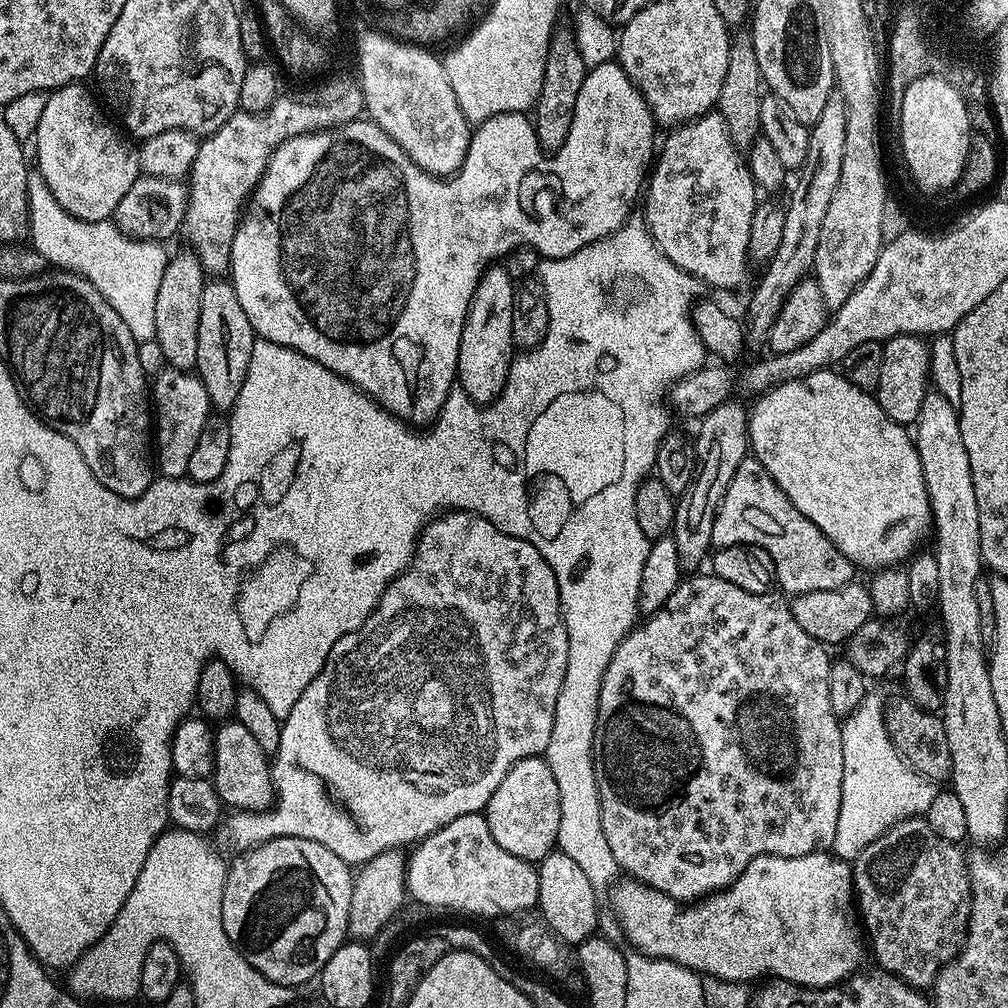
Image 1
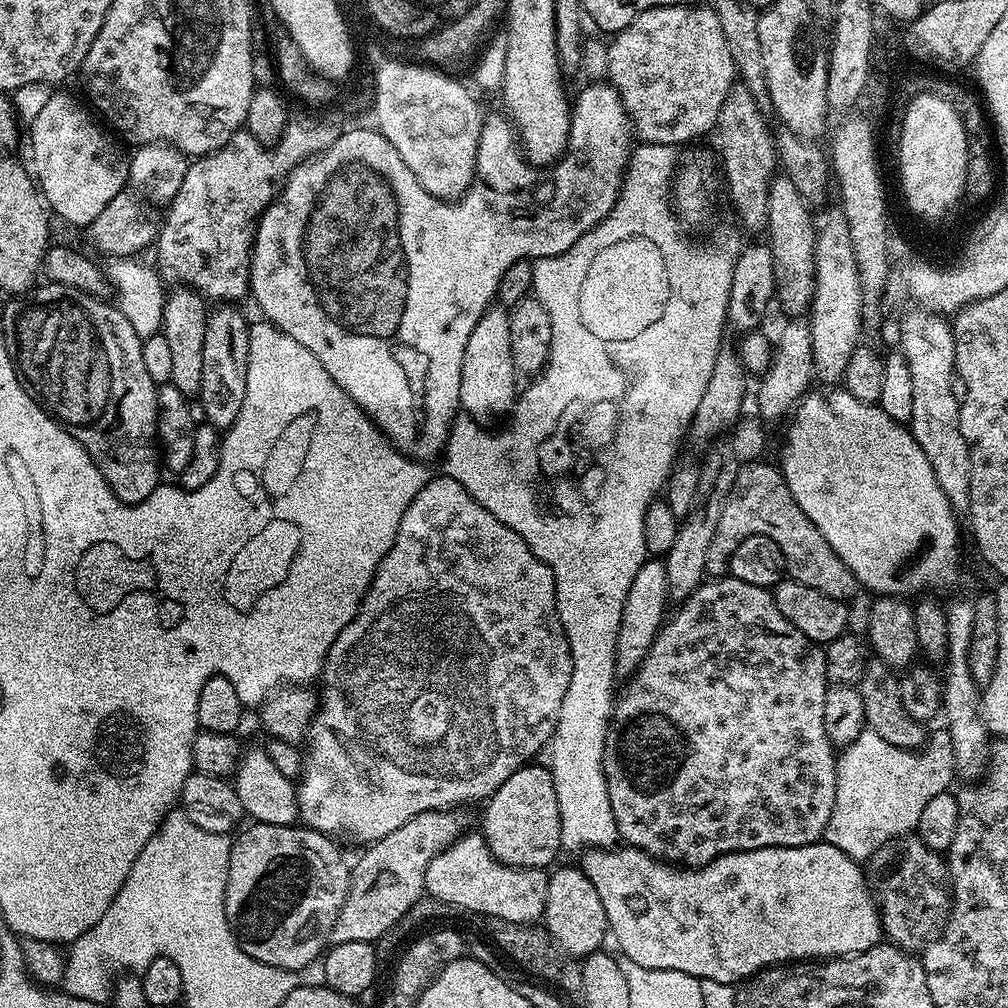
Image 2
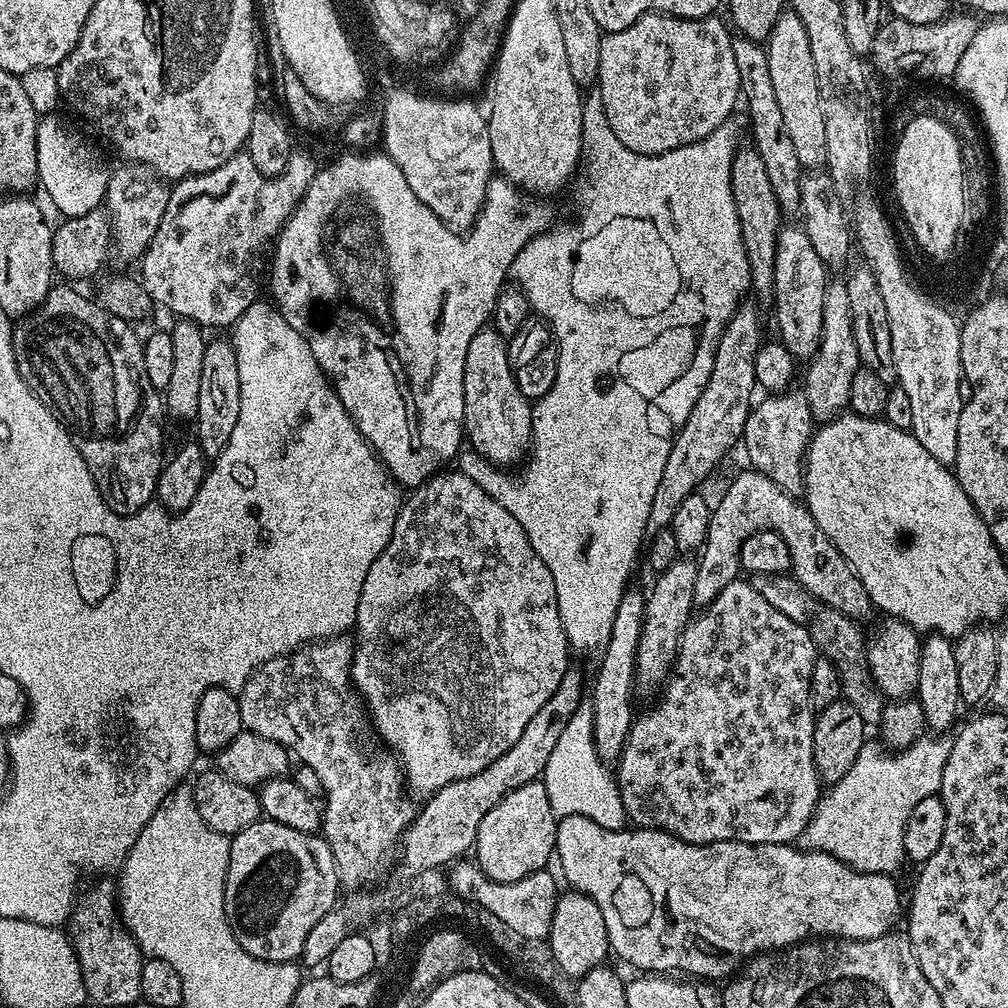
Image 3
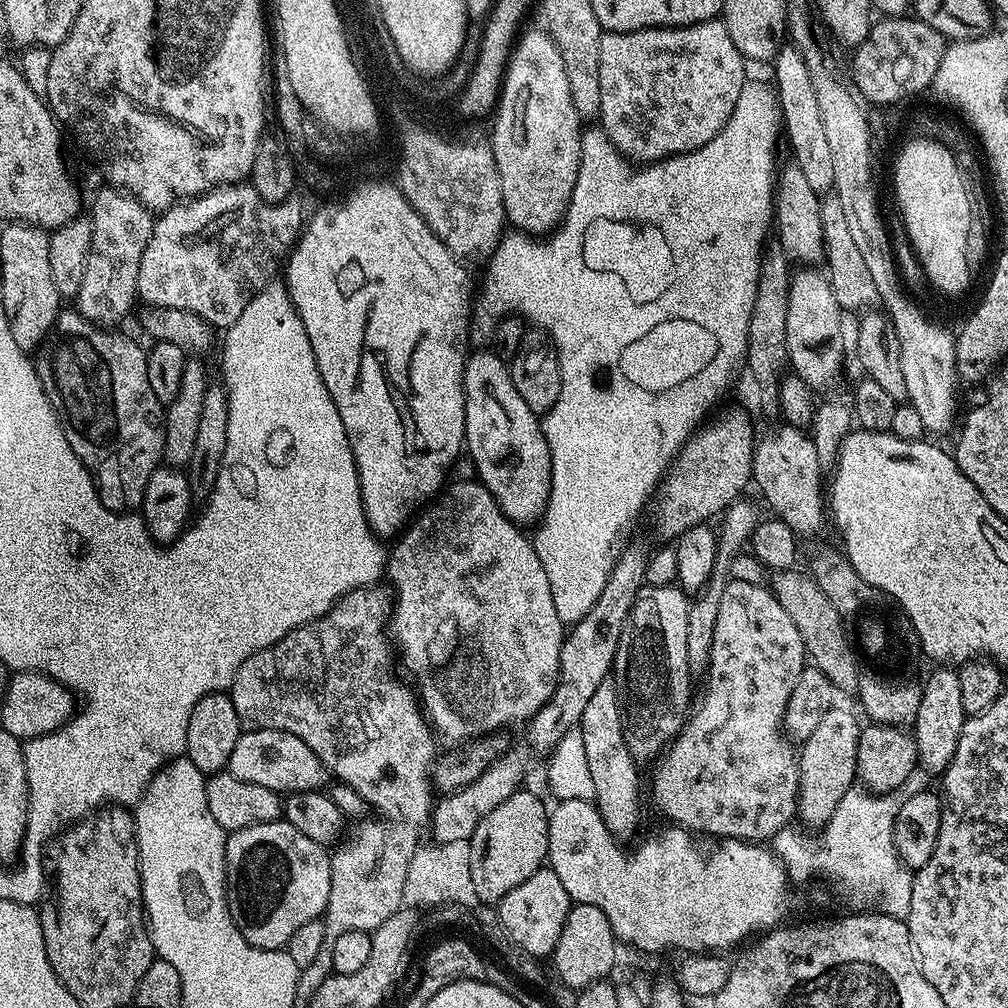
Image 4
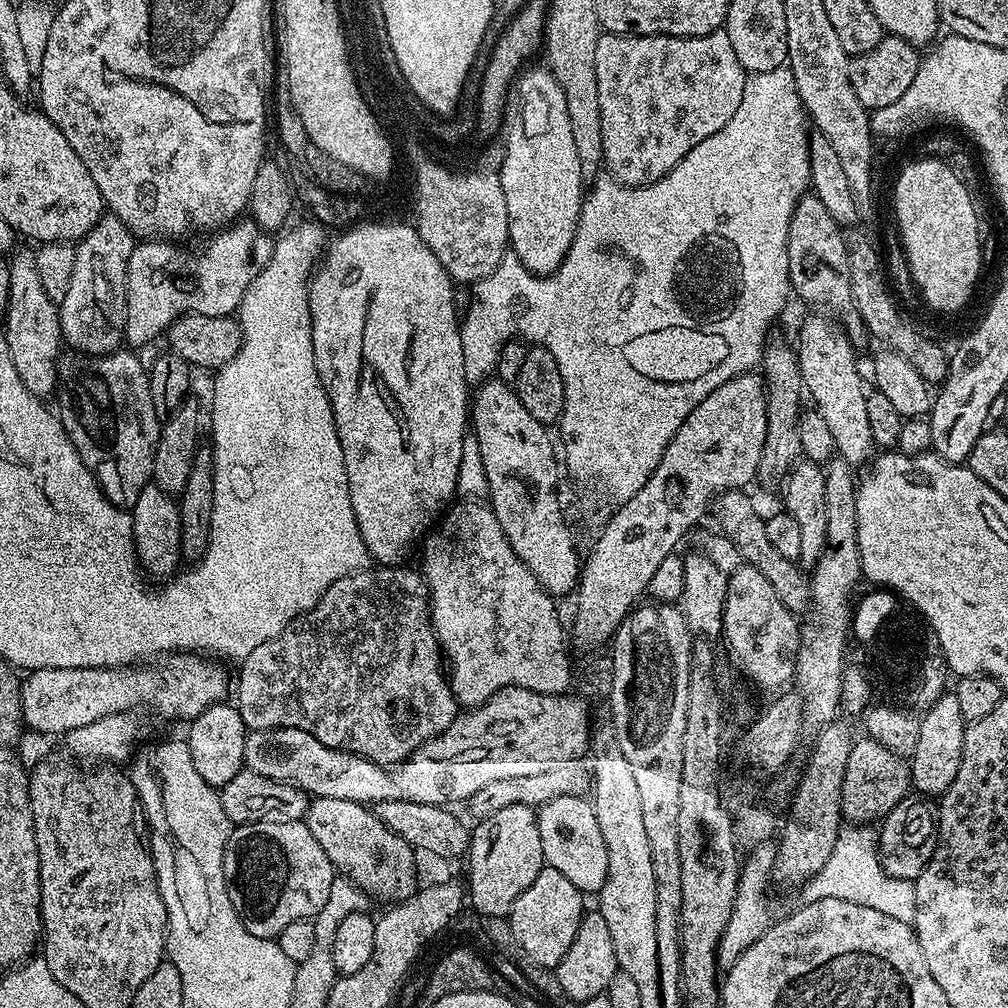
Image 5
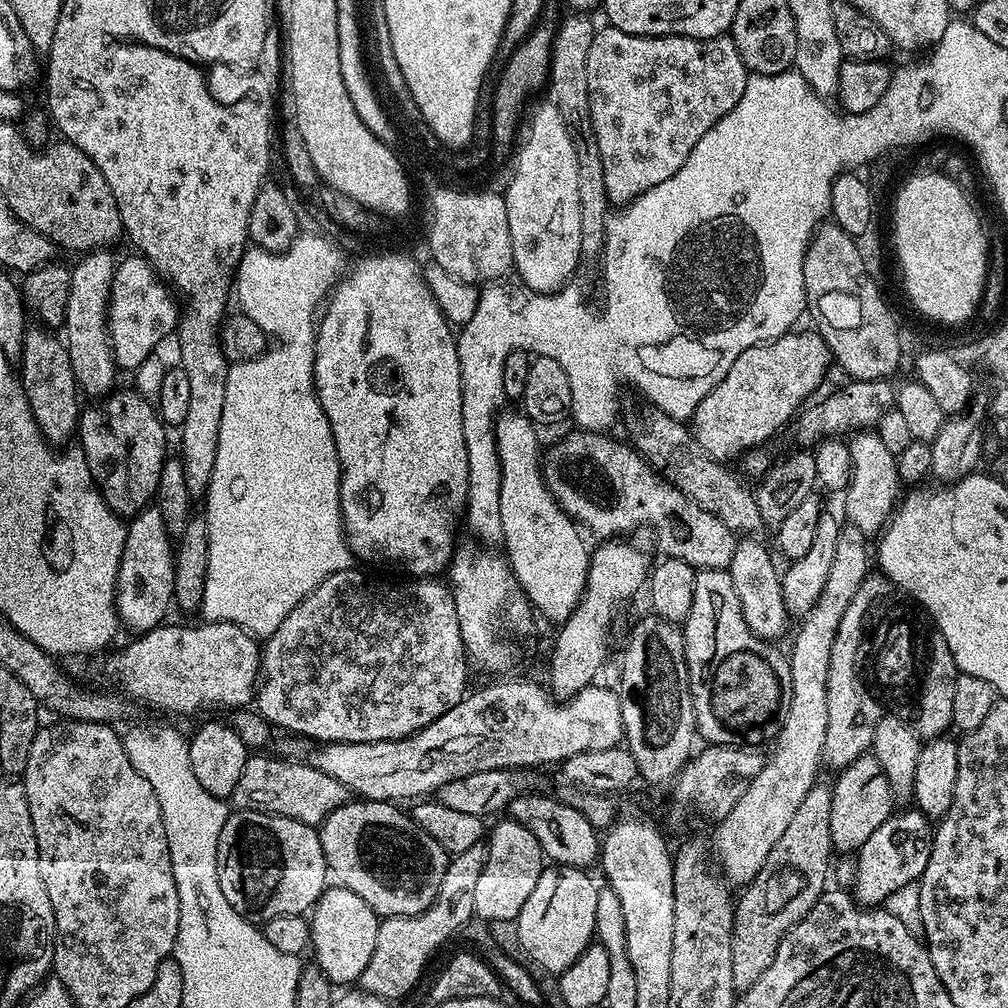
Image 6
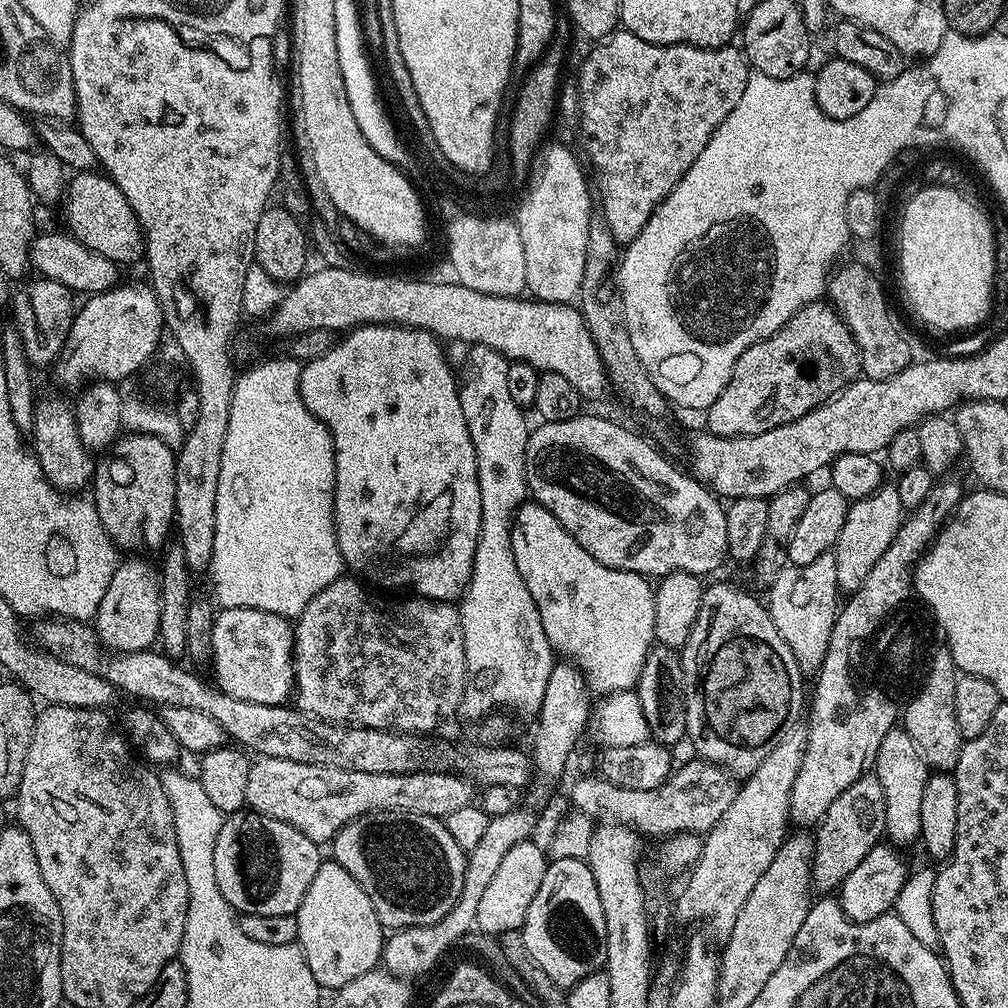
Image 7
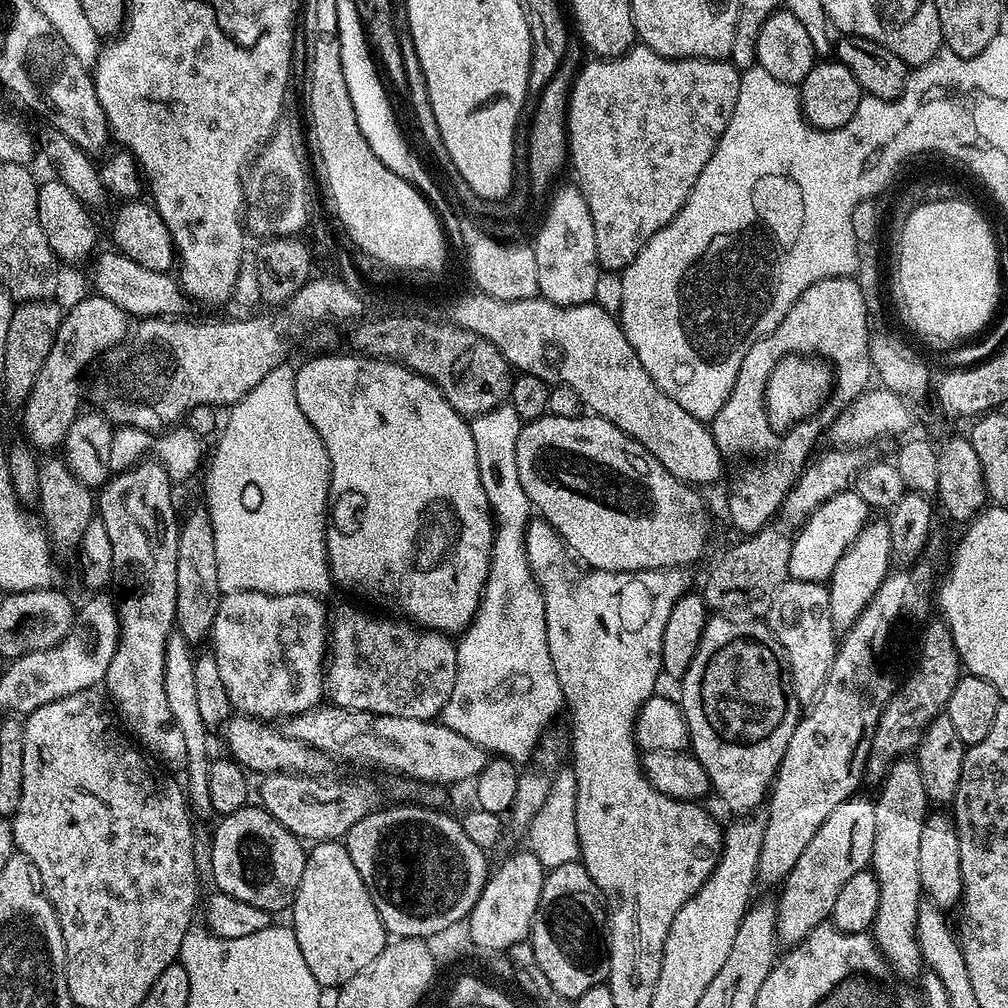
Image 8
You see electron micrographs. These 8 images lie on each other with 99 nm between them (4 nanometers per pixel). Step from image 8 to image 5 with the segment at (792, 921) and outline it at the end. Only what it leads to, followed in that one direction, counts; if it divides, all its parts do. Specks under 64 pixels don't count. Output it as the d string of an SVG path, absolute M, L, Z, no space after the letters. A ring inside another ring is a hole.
M871 738L856 740L852 745L850 754L846 758L846 774L842 774L842 790L840 791L840 815L849 825L868 826L875 822L883 821L894 806L898 806L900 800L905 799L910 792L910 768L901 757L892 755L882 746Z

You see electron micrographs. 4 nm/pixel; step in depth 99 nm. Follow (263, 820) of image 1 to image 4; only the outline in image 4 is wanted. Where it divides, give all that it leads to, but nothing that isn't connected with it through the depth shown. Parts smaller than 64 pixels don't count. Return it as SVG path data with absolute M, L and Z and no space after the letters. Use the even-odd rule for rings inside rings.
M475 479L472 480L460 480L457 484L449 483L403 529L402 535L395 541L397 544L390 548L386 556L386 580L392 583L391 591L394 593L390 636L398 649L399 659L400 656L404 659L405 670L412 675L411 683L418 693L424 715L428 717L435 735L439 739L441 736L446 743L452 744L448 746L460 746L463 745L460 744L463 740L472 742L477 738L487 737L484 736L487 732L496 732L499 728L506 727L507 724L518 723L519 720L527 721L534 715L548 701L550 694L554 694L554 686L560 669L562 642L566 635L566 625L560 619L558 610L554 610L554 594L550 594L550 578L546 578L546 570L534 550L531 539L520 533L523 532L521 525L506 518L506 514L490 494L490 490L486 490L483 484Z

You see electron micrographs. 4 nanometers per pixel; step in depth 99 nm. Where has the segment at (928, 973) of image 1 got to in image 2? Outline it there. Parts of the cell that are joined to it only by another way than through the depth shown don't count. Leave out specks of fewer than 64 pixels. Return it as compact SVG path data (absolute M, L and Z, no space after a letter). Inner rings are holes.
M899 836L882 845L866 861L866 879L880 912L883 935L891 943L905 950L920 950L940 935L950 911L948 865L945 857L930 850L919 836Z

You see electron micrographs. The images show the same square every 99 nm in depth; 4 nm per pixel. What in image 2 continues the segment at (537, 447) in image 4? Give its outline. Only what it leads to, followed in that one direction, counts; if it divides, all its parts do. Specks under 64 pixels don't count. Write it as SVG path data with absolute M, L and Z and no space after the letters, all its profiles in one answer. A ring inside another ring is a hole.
M493 306L478 318L474 330L470 334L470 342L466 342L466 350L462 358L462 382L460 383L460 406L467 415L476 422L489 422L499 416L507 417L511 413L518 395L516 380L518 373L514 366L514 358L510 354L510 322L508 312L503 307Z

